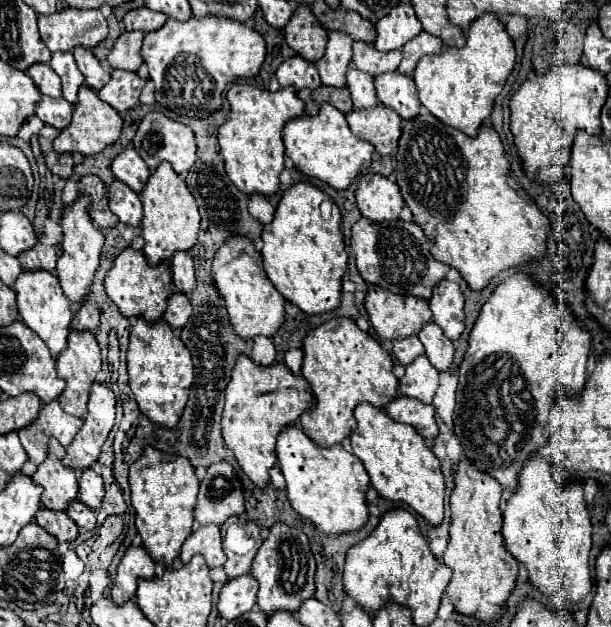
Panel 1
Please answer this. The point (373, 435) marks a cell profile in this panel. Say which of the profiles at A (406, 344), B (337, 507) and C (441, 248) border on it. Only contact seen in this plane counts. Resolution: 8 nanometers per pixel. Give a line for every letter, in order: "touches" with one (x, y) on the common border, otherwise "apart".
A: apart
B: touches (363, 465)
C: apart

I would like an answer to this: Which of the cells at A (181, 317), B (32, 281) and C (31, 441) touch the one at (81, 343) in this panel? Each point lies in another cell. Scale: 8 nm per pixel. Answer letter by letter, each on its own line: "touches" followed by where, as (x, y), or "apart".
A: apart
B: touches (66, 343)
C: touches (68, 412)

